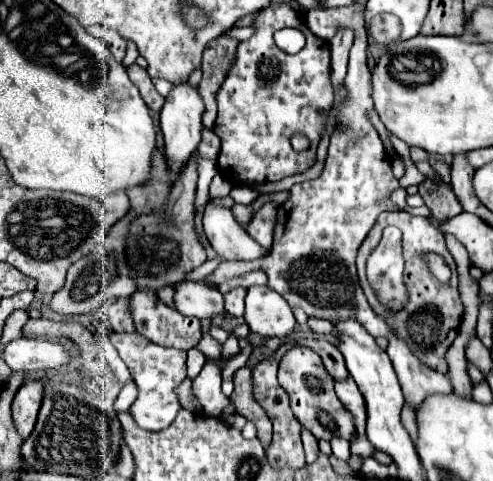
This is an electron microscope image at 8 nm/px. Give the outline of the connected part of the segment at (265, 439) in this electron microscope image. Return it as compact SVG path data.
M248 367L236 371L234 393L230 395L230 401L238 415L246 417L248 421L252 421L256 425L256 431L258 431L256 437L262 441L262 447L268 449L270 439L272 439L272 423L268 421L268 417L260 409L260 405L256 405L256 401L252 401L252 377L250 377Z

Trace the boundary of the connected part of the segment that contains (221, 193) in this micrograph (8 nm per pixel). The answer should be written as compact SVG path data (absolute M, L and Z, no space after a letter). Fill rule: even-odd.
M214 177L212 185L210 185L210 197L226 197L230 193L232 185L228 181L224 181L224 177Z

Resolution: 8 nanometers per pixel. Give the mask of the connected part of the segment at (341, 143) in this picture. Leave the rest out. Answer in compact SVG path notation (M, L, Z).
M350 5L336 9L310 9L304 21L316 37L326 41L328 35L334 33L338 27L352 27L356 31L346 75L346 89L350 99L338 111L338 125L346 125L346 129L332 135L322 175L314 181L294 185L292 197L278 207L274 245L270 255L266 259L256 259L250 263L220 263L206 277L206 283L220 285L232 277L240 277L248 271L260 269L268 275L270 289L280 293L290 305L302 307L306 315L322 317L328 321L358 319L368 329L368 333L388 337L386 353L400 379L404 399L416 413L426 397L434 393L452 395L454 389L450 385L450 379L442 373L436 373L434 369L428 369L426 365L420 365L420 361L412 357L408 345L396 339L386 321L372 311L356 277L356 253L370 233L372 225L376 223L378 215L382 211L396 209L396 205L388 201L388 195L400 187L398 179L392 175L390 157L384 151L378 131L366 117L366 113L372 109L372 79L366 65L368 39L364 29L364 7Z

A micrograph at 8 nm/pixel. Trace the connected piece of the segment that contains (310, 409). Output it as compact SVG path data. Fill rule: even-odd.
M294 345L290 351L286 351L286 355L284 355L282 363L280 363L278 381L280 381L280 385L284 387L284 391L290 397L290 407L294 411L294 417L316 439L326 439L326 441L330 441L334 437L340 437L340 439L346 439L346 441L356 439L354 417L338 401L338 397L334 393L334 379L324 369L320 355L314 353L310 347Z

